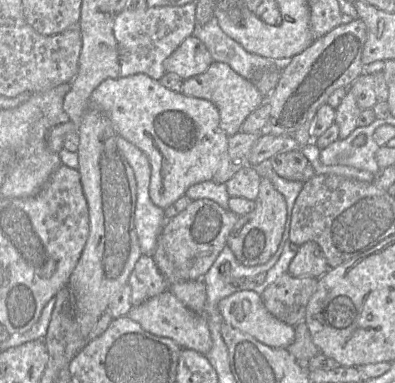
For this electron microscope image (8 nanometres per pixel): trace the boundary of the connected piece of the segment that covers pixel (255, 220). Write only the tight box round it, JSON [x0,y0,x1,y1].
[227,178,287,266]

